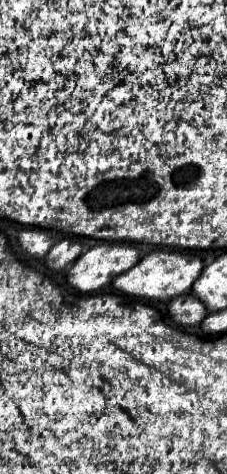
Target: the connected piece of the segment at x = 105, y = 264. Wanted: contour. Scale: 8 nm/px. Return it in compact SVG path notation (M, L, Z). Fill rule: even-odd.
M101 243L81 255L71 267L67 281L81 293L95 293L113 283L113 277L125 273L139 261L139 251L131 245Z

